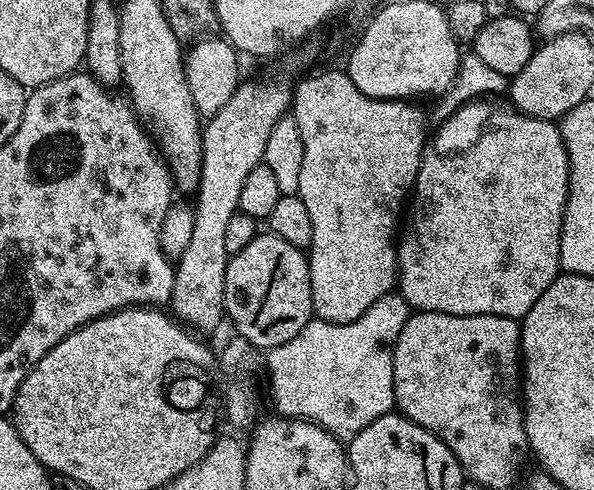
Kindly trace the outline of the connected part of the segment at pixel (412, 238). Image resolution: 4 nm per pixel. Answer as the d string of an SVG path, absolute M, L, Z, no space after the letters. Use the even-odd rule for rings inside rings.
M489 99L471 100L463 108L457 108L449 118L433 129L422 153L420 170L414 180L412 199L404 216L404 223L397 237L398 245L398 282L397 291L409 302L411 309L420 312L443 312L457 316L513 316L521 318L532 310L532 306L552 286L560 274L560 234L562 219L566 209L566 199L570 193L570 163L564 146L561 127L555 121L541 120L525 116L513 107L502 104L489 104Z

